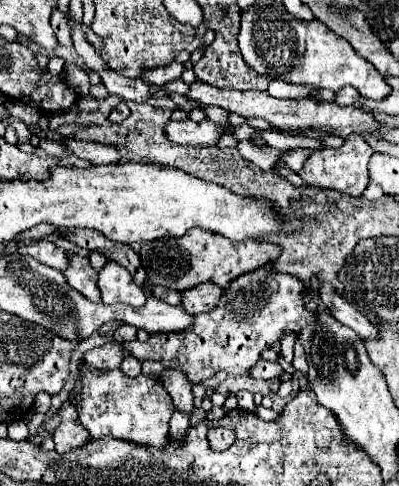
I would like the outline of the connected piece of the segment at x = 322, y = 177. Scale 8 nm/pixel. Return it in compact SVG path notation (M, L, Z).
M346 139L340 149L326 149L326 151L312 151L300 169L300 177L304 179L306 185L314 187L324 187L324 189L336 189L352 197L360 197L370 183L368 177L368 161L372 157L374 149L364 141L364 139Z

